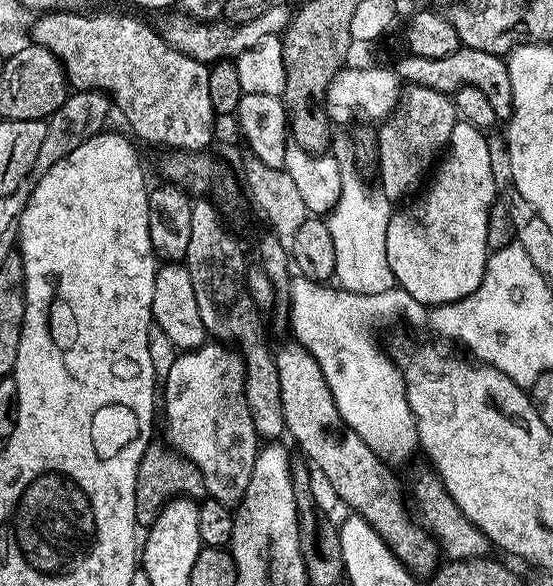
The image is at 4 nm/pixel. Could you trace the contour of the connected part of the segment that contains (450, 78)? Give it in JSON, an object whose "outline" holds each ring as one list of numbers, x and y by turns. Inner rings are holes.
{"outline":[[460,47,440,59,405,56,399,59,398,65,396,64,396,72,403,82,423,85,447,95,453,95,457,89,463,89,465,85,471,85,484,91,484,96,488,98,488,103,492,103,492,111,496,111,499,122,505,123,510,120,514,110,512,79,508,79,508,67,499,54]]}

